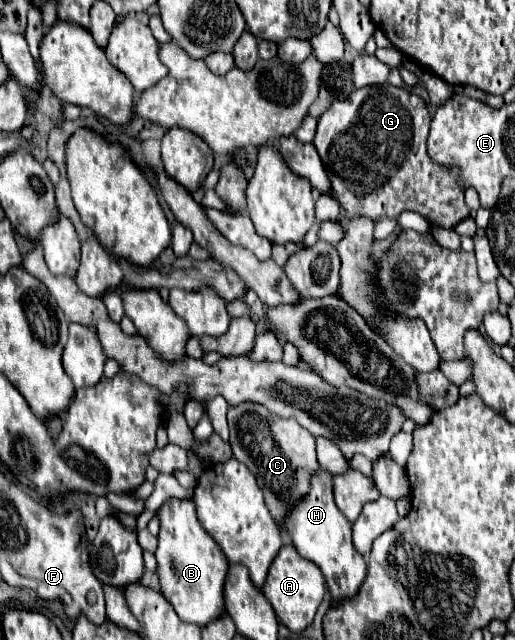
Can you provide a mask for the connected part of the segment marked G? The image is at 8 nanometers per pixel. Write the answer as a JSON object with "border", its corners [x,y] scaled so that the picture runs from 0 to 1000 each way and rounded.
{"border":[[[759,131],[697,138],[678,147],[674,156],[654,156],[627,175],[608,225],[616,228],[623,250],[631,250],[631,263],[647,281],[647,300],[654,300],[650,313],[670,325],[670,338],[713,338],[732,347],[740,338],[771,341],[779,331],[798,328],[864,356],[880,356],[891,344],[911,338],[915,328],[903,319],[903,294],[895,291],[891,263],[856,259],[841,253],[829,238],[825,222],[833,194],[837,181],[829,159],[806,144],[767,138]]]}

